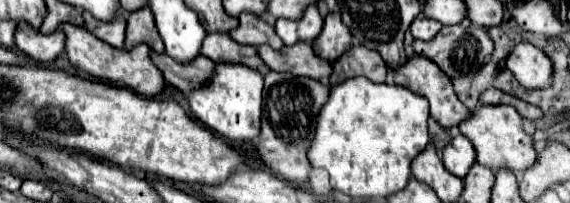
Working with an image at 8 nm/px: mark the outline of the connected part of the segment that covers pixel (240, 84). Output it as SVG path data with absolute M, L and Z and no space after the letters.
M217 64L211 82L199 90L187 94L193 114L215 134L227 142L251 142L261 130L261 90L263 76L247 66L237 64Z

